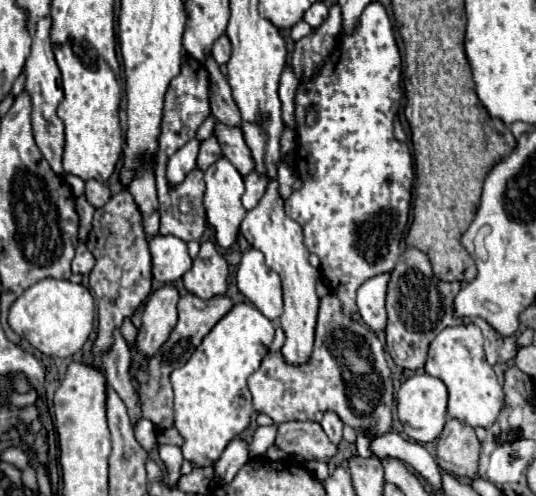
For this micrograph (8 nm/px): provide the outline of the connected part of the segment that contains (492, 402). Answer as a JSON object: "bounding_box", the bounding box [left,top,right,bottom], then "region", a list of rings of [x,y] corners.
{"bounding_box":[425,324,503,428],"region":[[[461,324],[453,328],[445,328],[429,346],[429,358],[425,364],[425,372],[443,380],[449,390],[449,406],[447,414],[465,422],[473,428],[491,428],[503,408],[503,388],[497,382],[497,376],[483,352],[483,336],[475,324]]]}

